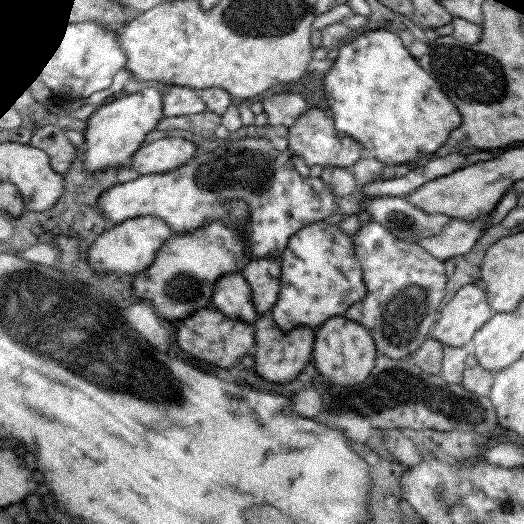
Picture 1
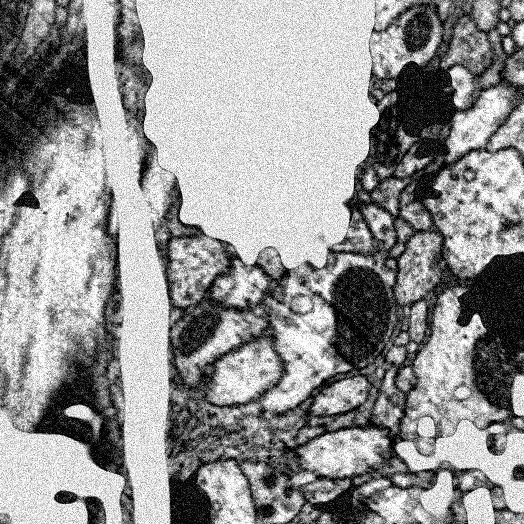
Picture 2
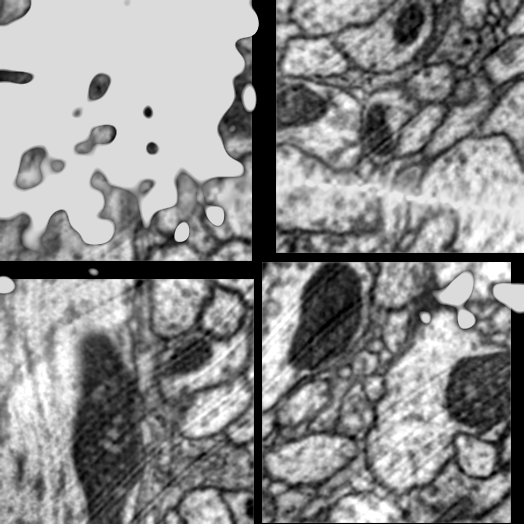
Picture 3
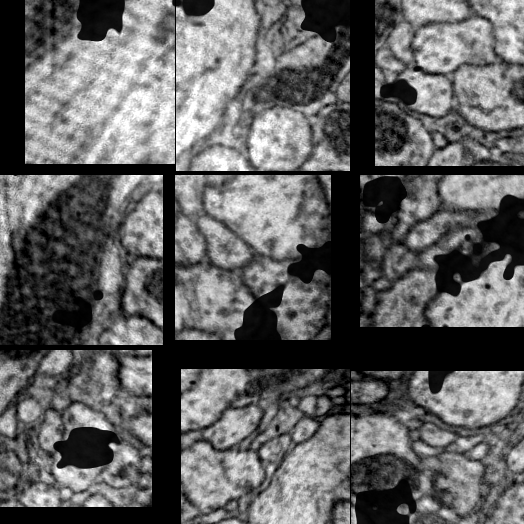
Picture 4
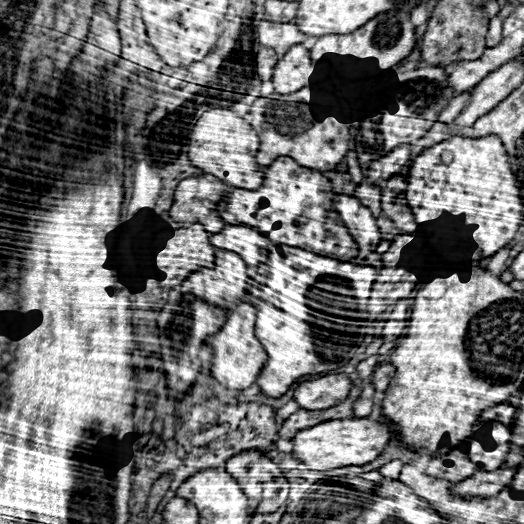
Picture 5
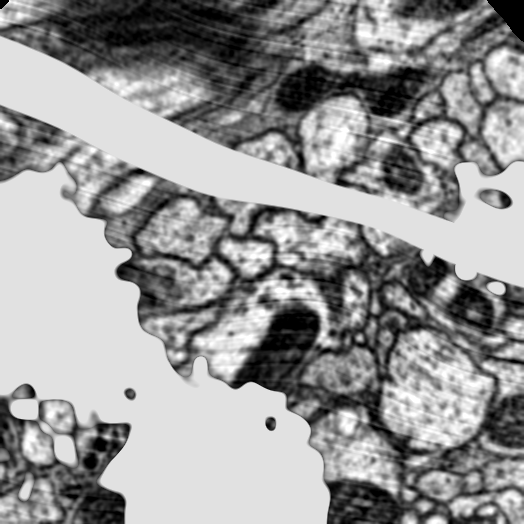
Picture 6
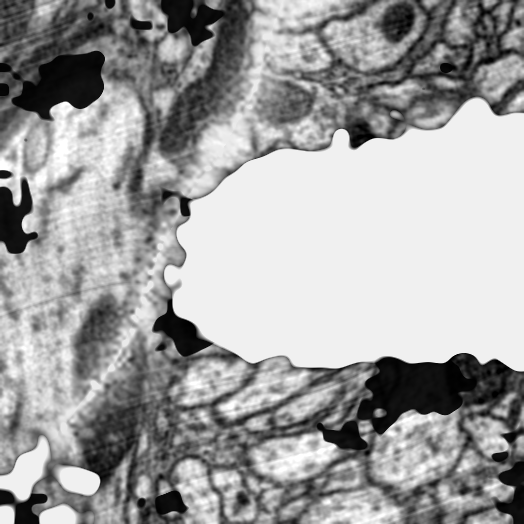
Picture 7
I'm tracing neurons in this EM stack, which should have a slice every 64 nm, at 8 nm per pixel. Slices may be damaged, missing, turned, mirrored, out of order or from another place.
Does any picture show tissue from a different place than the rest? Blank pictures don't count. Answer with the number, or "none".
none

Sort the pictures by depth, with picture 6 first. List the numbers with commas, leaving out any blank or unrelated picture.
6, 5, 2, 3, 7, 1, 4

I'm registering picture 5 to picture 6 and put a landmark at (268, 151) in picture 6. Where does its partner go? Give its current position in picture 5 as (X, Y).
(193, 196)

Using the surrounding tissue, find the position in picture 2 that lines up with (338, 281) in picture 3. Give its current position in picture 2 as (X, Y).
(364, 286)

